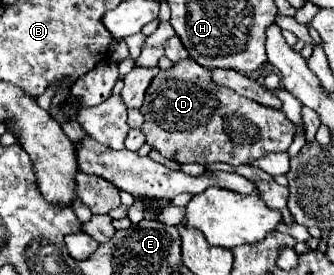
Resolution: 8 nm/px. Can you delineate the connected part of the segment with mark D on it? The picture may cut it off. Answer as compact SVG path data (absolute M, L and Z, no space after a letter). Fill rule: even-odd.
M191 59L179 61L171 69L157 73L157 77L151 81L145 93L141 113L145 117L145 125L141 127L141 131L145 133L147 143L153 149L157 149L163 157L173 159L181 165L183 163L201 163L201 165L229 163L237 167L237 165L261 159L267 153L287 151L287 147L293 143L293 131L295 131L295 125L285 117L281 109L265 107L253 99L237 95L235 91L227 87L209 85L209 71L193 63Z

